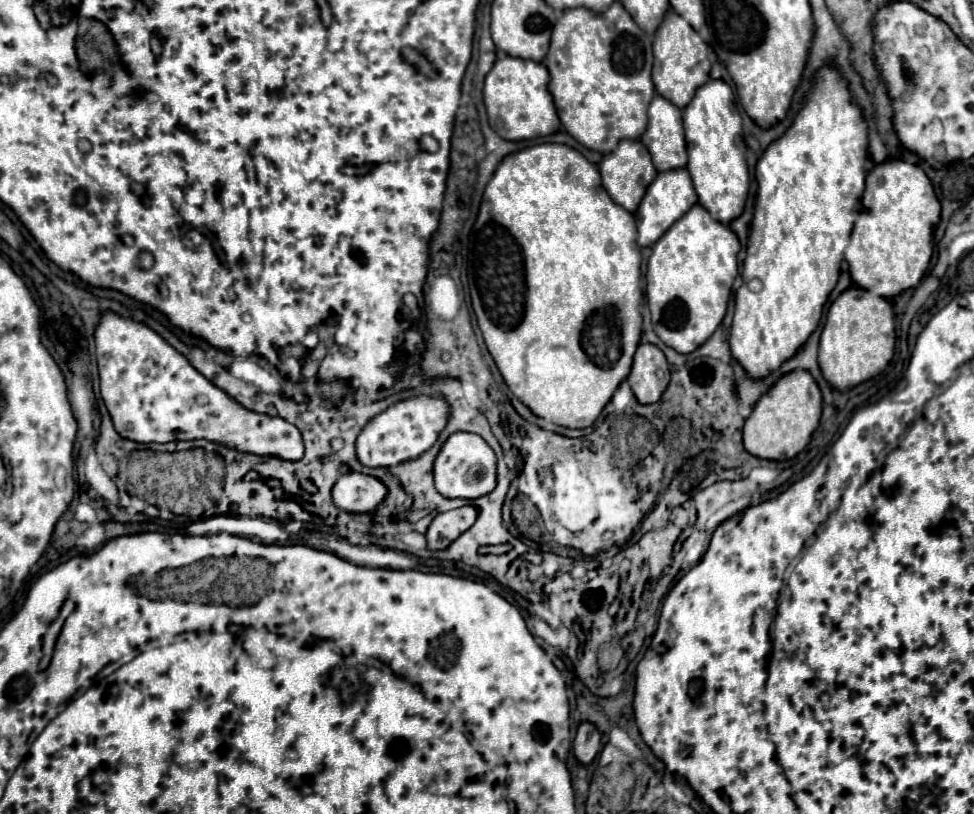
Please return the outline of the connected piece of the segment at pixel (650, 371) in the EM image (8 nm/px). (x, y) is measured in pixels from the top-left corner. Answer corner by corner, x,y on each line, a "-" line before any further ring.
641,343
627,377
639,403
657,403
669,385
669,363
657,345

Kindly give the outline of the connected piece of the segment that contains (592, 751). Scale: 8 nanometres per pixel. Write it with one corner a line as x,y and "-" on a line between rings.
583,721
579,725
575,741
573,741
573,751
581,763
591,763
595,755
601,751
601,733
597,731
593,723

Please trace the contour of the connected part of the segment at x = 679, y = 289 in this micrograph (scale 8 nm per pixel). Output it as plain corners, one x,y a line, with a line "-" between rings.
699,203
693,205
653,245
647,261
647,305
659,339
679,353
691,353
703,345
723,321
733,279
737,277
737,253
741,243
723,223
715,221

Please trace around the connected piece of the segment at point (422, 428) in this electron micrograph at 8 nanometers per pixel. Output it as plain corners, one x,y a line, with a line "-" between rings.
415,397
401,401
375,419
371,419
357,437
357,457
367,467
391,467
427,451
443,431
449,417
449,407
443,397

